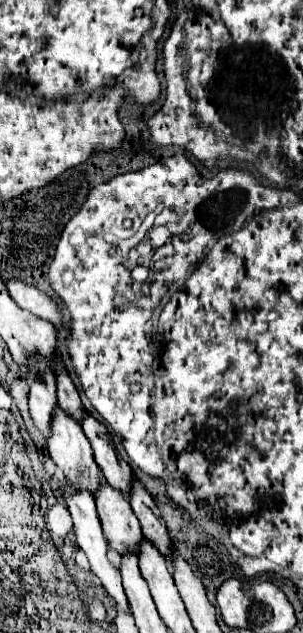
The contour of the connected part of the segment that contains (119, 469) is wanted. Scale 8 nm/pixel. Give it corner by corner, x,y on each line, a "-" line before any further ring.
84,412
82,430
92,444
96,464
100,466
106,482
112,484
120,492
128,492
130,482
132,482
132,470
126,462
120,460
116,446
112,442
112,436
108,434
106,426
102,422
98,422
90,412

